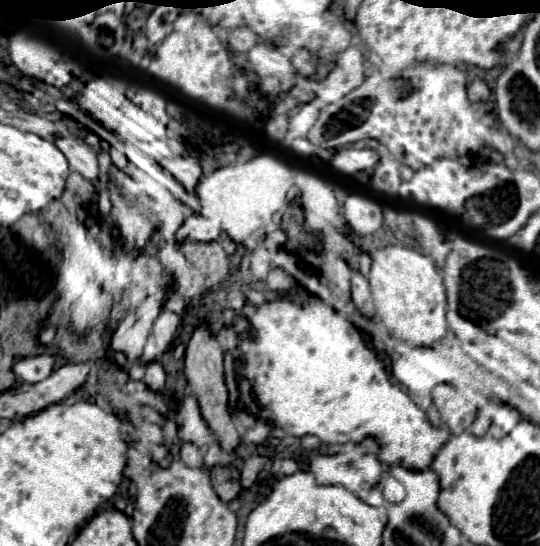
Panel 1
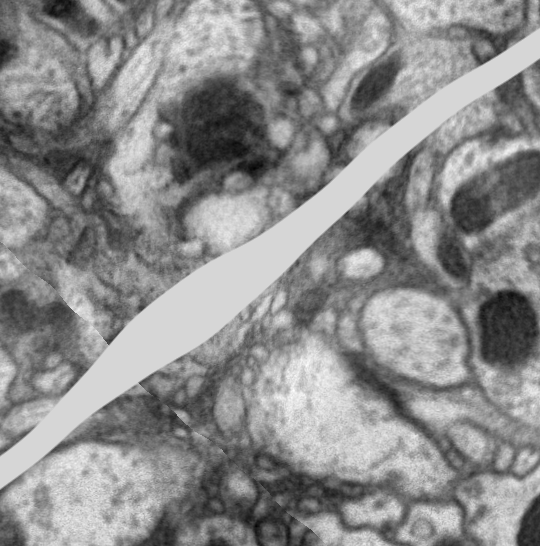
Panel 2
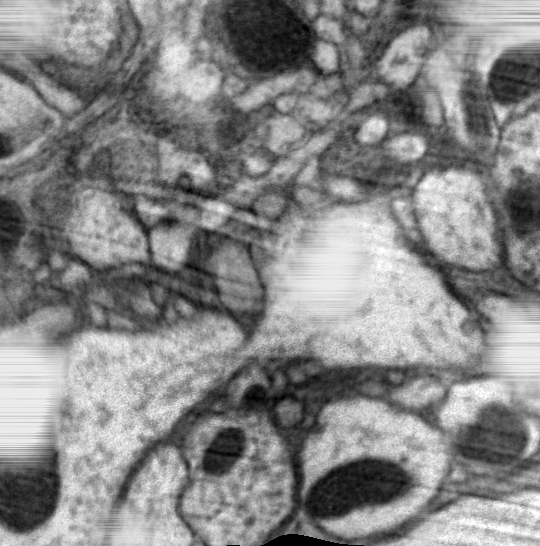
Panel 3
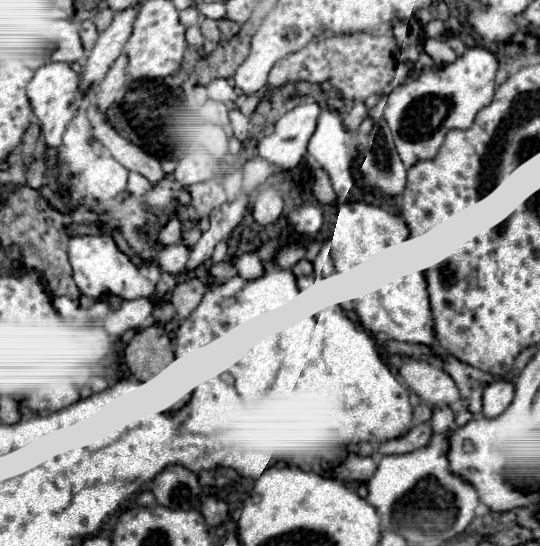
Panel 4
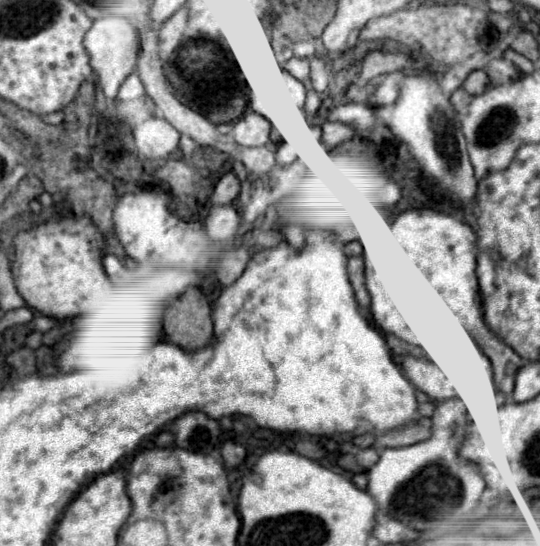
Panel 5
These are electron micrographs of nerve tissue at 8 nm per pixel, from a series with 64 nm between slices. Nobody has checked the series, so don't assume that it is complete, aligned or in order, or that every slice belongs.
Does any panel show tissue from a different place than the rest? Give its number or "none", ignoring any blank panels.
none

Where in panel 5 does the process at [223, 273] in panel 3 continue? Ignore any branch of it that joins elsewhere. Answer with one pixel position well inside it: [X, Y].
[187, 321]

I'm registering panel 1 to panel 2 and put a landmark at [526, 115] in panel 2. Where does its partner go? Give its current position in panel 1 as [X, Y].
[503, 139]

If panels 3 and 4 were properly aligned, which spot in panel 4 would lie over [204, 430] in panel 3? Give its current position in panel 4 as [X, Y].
[134, 526]

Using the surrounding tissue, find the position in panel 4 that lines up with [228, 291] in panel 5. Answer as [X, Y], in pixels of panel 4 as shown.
[187, 320]

